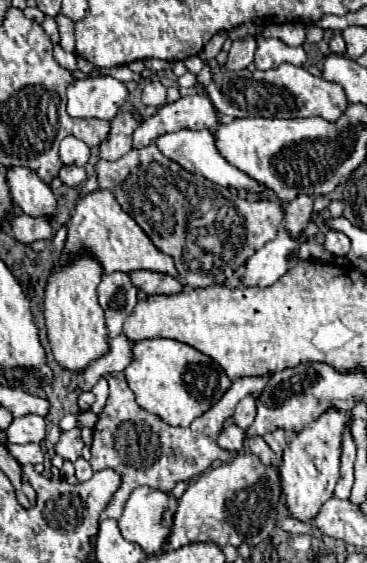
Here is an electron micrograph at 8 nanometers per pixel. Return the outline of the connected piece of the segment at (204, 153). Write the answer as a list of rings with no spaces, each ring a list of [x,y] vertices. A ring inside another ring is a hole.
[[[182,130],[182,132],[174,132],[174,134],[166,134],[166,136],[158,136],[154,140],[154,144],[158,144],[158,148],[162,148],[162,154],[166,154],[170,160],[182,164],[182,168],[186,168],[188,172],[206,176],[208,180],[224,186],[224,188],[236,188],[236,190],[246,190],[246,192],[260,192],[262,186],[256,180],[250,180],[250,176],[246,176],[244,172],[240,172],[238,168],[234,168],[232,164],[226,162],[226,158],[216,150],[214,144],[214,136],[208,130]]]

